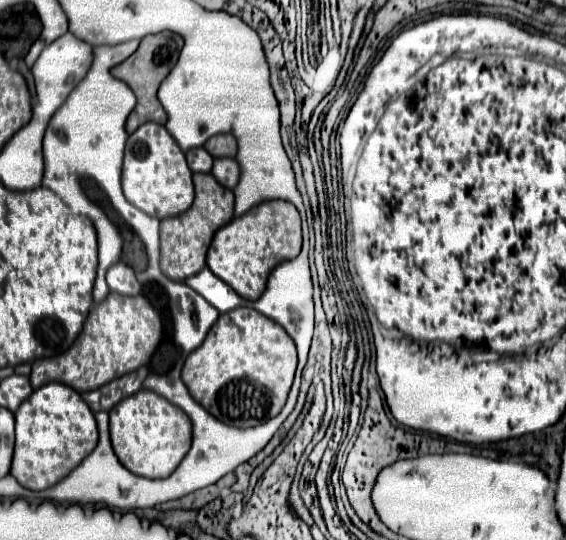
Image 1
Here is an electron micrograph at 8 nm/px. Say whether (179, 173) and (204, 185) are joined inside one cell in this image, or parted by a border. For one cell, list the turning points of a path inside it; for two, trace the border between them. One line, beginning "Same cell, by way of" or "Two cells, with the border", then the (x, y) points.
Two cells, with the border (160, 221), (165, 218), (170, 218), (182, 214), (191, 207), (191, 204), (194, 200), (194, 184), (192, 181), (192, 173)

